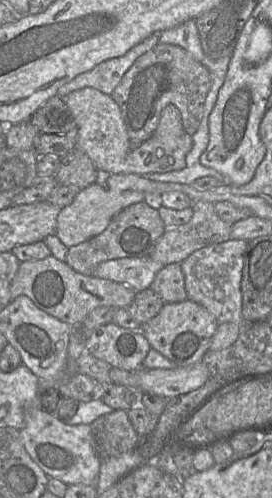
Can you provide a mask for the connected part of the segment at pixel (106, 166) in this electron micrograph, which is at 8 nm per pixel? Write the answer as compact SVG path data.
M85 87L63 97L78 127L76 147L85 152L99 171L110 174L167 173L186 166L186 156L192 149L192 136L182 125L179 109L169 104L162 111L154 134L138 147L132 148L118 104L111 95Z

